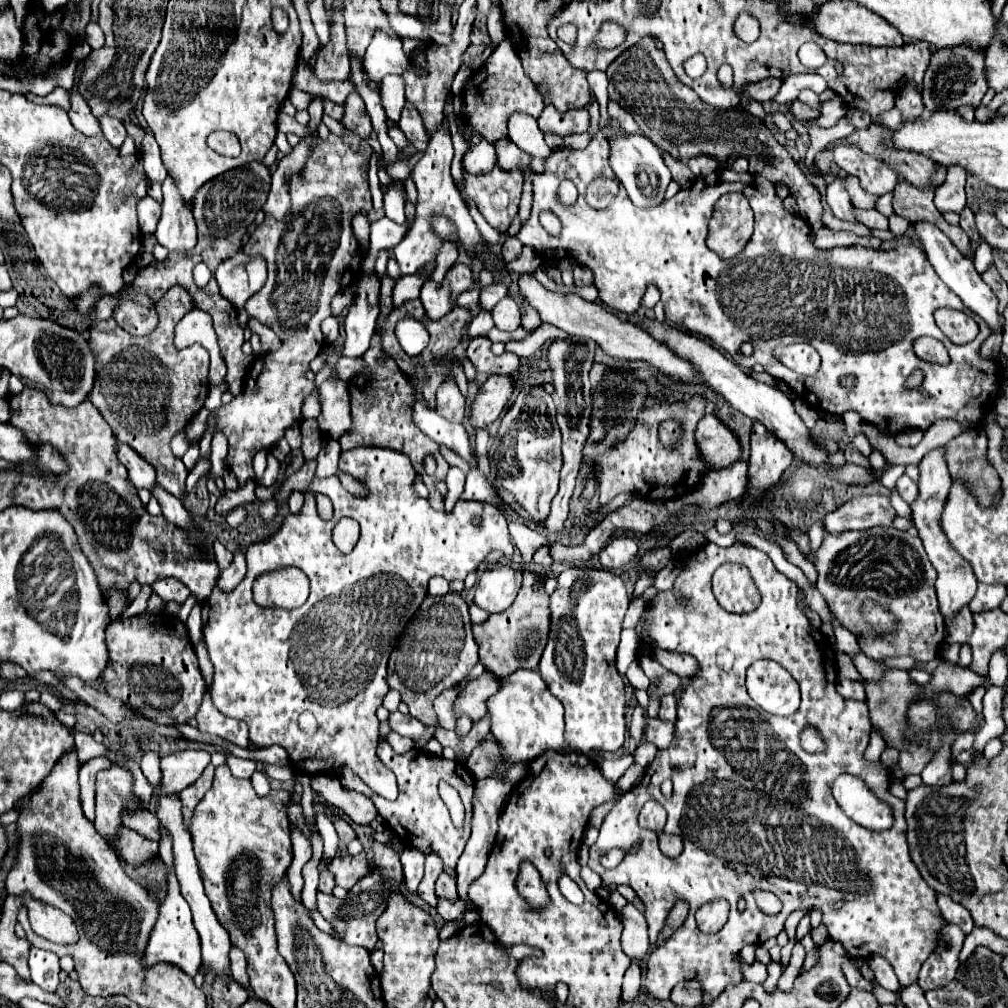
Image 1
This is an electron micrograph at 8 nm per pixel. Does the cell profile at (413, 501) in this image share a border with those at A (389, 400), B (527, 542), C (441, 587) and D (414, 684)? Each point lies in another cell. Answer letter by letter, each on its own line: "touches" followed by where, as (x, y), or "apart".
A: touches (386, 448)
B: touches (511, 538)
C: touches (435, 576)
D: touches (396, 641)

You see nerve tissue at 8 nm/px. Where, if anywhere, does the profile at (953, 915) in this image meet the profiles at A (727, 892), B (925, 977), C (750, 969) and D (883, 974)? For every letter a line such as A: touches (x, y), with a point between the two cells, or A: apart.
A: touches (939, 910)
B: touches (962, 930)
C: apart
D: apart

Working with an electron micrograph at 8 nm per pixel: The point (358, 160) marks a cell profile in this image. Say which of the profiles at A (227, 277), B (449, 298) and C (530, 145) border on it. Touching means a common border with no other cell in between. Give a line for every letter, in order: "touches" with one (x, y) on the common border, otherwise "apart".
A: touches (267, 271)
B: apart
C: apart

